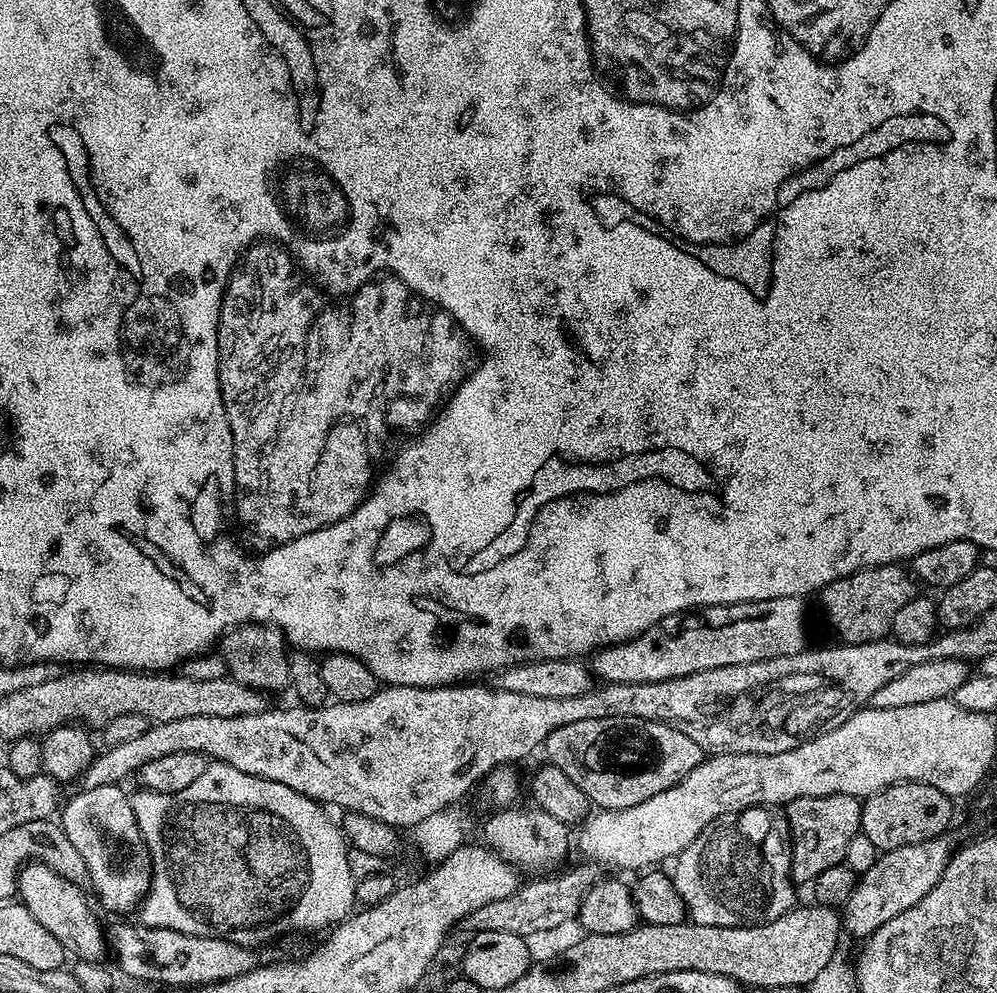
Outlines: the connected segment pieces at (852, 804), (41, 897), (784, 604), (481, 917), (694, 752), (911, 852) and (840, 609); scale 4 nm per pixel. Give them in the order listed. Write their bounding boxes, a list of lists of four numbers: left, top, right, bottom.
[[786,794,861,886],[19,862,109,962],[590,596,809,684],[462,862,602,938],[542,718,706,812],[842,835,954,936],[818,564,918,644]]

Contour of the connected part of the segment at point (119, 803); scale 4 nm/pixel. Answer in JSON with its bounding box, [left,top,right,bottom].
[59,784,152,912]

